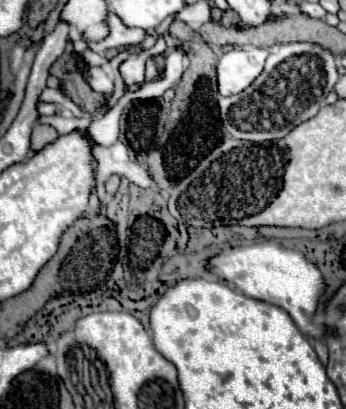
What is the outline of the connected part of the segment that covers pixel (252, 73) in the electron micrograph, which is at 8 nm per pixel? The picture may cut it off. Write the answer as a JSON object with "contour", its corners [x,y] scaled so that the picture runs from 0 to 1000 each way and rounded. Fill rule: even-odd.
{"contour":[[[676,117],[630,147],[630,225],[676,235],[711,220],[763,171],[775,122],[763,117]]]}

